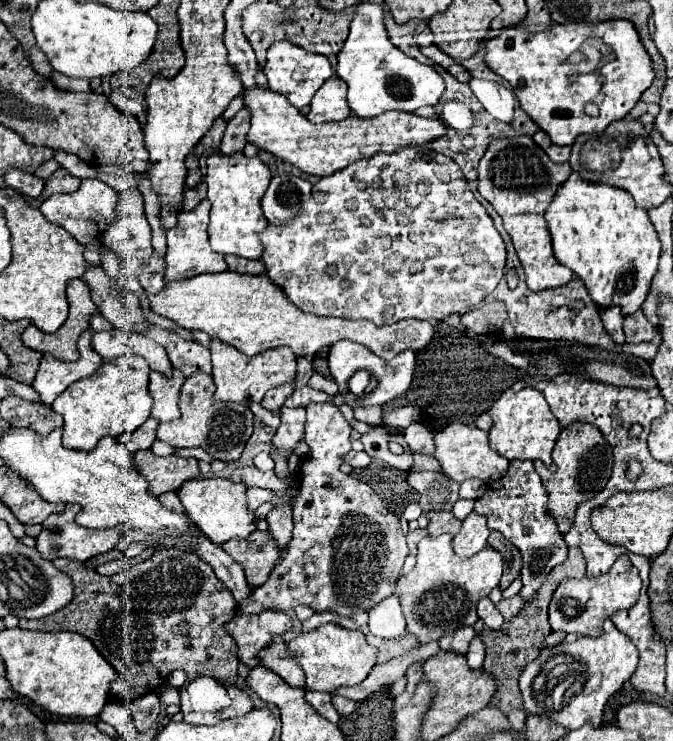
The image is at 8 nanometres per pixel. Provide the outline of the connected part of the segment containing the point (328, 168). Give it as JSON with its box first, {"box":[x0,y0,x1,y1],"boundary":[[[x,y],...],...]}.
{"box":[241,86,445,178],"boundary":[[[253,86],[249,90],[243,90],[241,96],[243,108],[251,112],[251,128],[247,134],[247,142],[297,166],[301,172],[319,178],[343,170],[359,158],[371,158],[377,152],[393,152],[399,146],[421,146],[445,134],[445,124],[441,120],[401,110],[391,110],[375,118],[349,116],[341,122],[311,124],[307,116],[303,116],[295,106],[291,106],[291,102],[279,92]]]}

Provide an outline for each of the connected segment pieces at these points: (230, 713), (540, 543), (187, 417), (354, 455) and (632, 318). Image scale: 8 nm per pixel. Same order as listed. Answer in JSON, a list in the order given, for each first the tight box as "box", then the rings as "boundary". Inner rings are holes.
[{"box":[185,686,253,724],"boundary":[[[227,686],[227,692],[229,692],[229,698],[231,698],[231,706],[229,708],[223,708],[221,712],[211,714],[211,716],[207,714],[207,718],[201,718],[203,714],[193,714],[193,712],[187,714],[185,712],[185,722],[191,722],[191,724],[217,724],[219,720],[243,716],[243,714],[253,710],[253,702],[251,702],[249,694],[239,690],[237,686]]]},{"box":[475,460,567,600],"boundary":[[[513,460],[509,464],[507,474],[499,480],[489,482],[487,492],[475,502],[475,512],[487,516],[489,530],[499,530],[519,548],[523,556],[523,588],[519,592],[523,600],[531,600],[531,596],[543,584],[551,568],[567,560],[567,544],[563,540],[563,534],[557,530],[555,518],[547,512],[547,502],[547,490],[539,474],[535,472],[531,460]]]},{"box":[157,374,255,462],"boundary":[[[193,374],[181,388],[179,408],[181,416],[173,422],[163,422],[157,428],[157,440],[163,440],[175,448],[203,448],[213,460],[235,462],[241,458],[245,442],[253,434],[255,418],[247,406],[213,400],[213,378],[209,374]]]},{"box":[343,450,371,468],"boundary":[[[351,450],[349,452],[349,456],[347,458],[343,458],[347,464],[351,464],[353,468],[363,468],[363,466],[367,466],[369,462],[371,462],[371,456],[367,454],[367,452],[355,452],[355,450]]]},{"box":[623,310,653,344],"boundary":[[[637,310],[635,314],[629,314],[623,322],[623,330],[625,330],[627,342],[633,342],[633,344],[649,342],[653,338],[653,326],[645,318],[643,310]]]}]

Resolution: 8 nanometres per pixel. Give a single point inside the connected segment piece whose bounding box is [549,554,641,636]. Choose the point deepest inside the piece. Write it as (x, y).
(580, 605)

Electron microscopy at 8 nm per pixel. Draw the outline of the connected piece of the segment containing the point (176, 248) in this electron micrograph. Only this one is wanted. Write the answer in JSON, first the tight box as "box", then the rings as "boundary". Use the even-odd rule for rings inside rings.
{"box":[165,200,227,280],"boundary":[[[203,200],[195,210],[191,212],[179,212],[177,214],[177,226],[167,232],[167,254],[165,254],[165,280],[183,280],[197,274],[219,274],[227,270],[227,262],[221,254],[215,254],[209,248],[207,240],[207,222],[209,222],[209,208],[211,204]]]}

